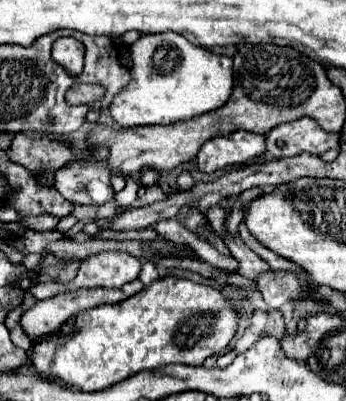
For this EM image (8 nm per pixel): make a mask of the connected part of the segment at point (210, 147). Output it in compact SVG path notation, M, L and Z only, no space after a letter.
M233 131L229 137L213 137L203 143L197 165L205 173L213 173L217 169L247 163L265 153L265 135L249 133L249 131Z

